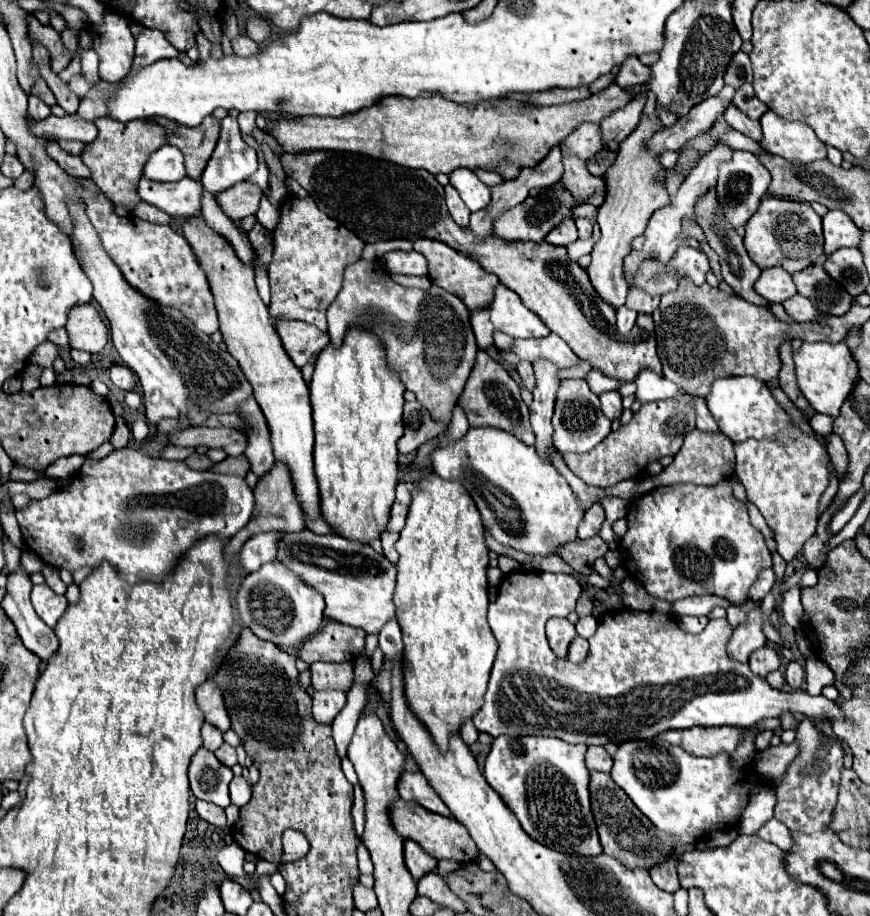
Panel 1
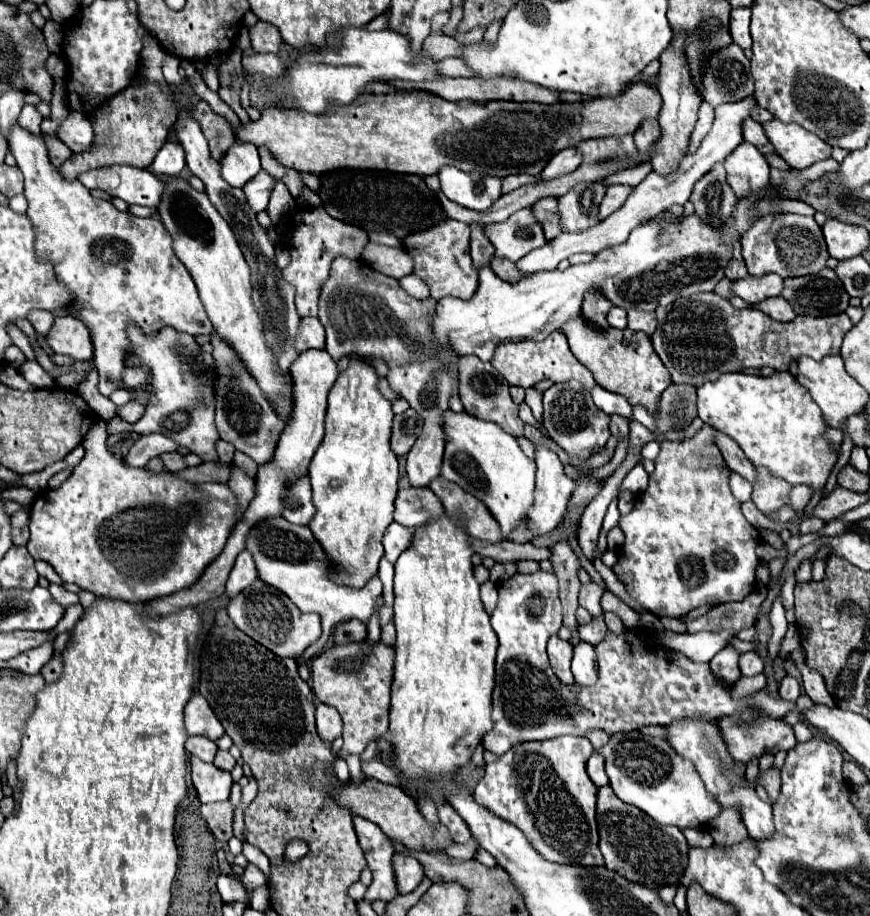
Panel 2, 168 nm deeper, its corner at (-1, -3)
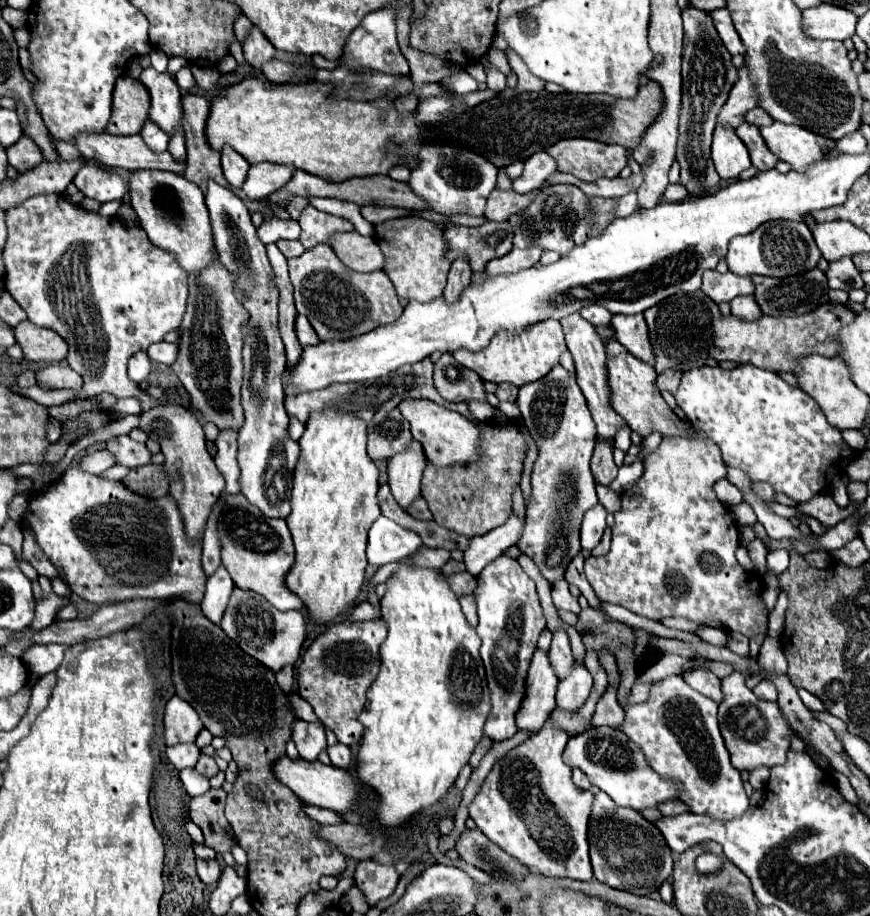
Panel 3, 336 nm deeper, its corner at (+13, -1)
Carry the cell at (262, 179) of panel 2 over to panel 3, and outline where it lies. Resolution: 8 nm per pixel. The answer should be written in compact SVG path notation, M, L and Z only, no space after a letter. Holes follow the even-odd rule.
M270 162L250 166L242 192L246 200L264 200L274 190L280 190L292 178L292 172L294 172L292 166L280 166Z

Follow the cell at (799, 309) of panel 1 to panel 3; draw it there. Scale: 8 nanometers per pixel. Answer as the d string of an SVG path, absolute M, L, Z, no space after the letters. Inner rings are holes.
M738 296L730 302L730 306L732 306L732 314L744 320L758 320L762 316L762 310L756 304L754 296Z

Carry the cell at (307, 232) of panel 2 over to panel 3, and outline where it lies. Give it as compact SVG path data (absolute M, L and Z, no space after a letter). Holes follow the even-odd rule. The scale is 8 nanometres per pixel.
M310 204L302 210L300 218L298 218L300 226L302 226L302 234L300 234L300 242L306 250L318 246L318 244L330 244L330 238L336 232L350 232L354 230L352 222L320 212L316 208L312 208Z

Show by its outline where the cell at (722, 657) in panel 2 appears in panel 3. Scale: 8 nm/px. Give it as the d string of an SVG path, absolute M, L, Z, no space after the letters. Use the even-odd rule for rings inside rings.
M692 668L684 674L684 682L698 690L700 694L714 698L716 702L722 700L722 690L720 690L720 678L714 676L710 670L704 668Z

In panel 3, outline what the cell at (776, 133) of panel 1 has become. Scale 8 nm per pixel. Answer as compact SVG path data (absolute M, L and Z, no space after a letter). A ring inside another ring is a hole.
M772 122L770 126L762 126L760 134L770 152L788 162L796 172L806 170L812 162L836 156L832 140L820 138L796 124L788 126L784 122Z

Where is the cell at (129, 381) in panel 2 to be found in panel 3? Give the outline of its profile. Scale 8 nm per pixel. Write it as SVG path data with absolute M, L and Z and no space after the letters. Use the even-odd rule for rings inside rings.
M140 352L140 354L134 354L128 362L128 376L132 382L140 384L148 378L150 374L150 358L146 352Z

